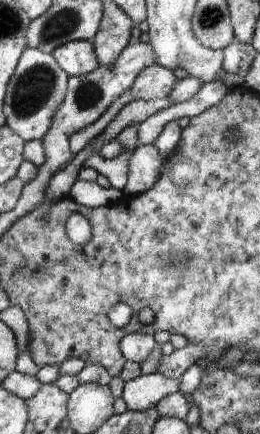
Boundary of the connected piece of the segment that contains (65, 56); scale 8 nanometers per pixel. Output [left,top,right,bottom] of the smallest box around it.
[53,40,99,77]

